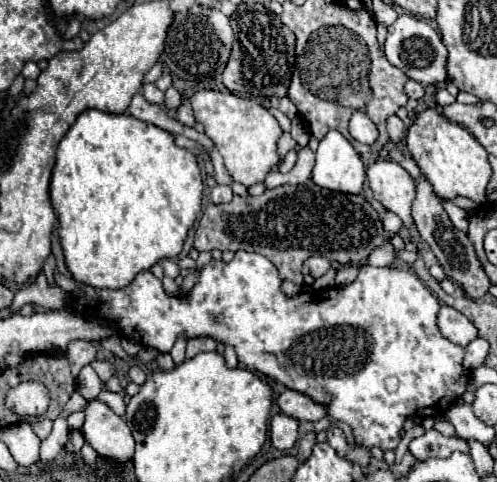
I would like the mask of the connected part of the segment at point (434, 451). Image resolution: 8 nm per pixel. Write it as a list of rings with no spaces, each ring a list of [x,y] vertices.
[[[426,418],[422,422],[422,428],[424,428],[424,434],[418,436],[418,438],[412,438],[408,450],[412,452],[412,456],[422,462],[422,460],[430,460],[430,458],[446,458],[450,456],[452,452],[470,452],[470,446],[464,438],[458,438],[458,436],[452,436],[452,438],[446,438],[442,436],[438,430],[434,430],[434,422],[436,418]]]

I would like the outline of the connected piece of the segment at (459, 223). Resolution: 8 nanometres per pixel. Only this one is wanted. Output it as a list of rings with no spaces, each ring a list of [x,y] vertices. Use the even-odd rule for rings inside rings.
[[[444,202],[444,208],[446,208],[450,220],[454,222],[454,226],[456,226],[458,230],[462,230],[464,234],[468,234],[468,212],[462,210],[462,208],[458,208],[458,206],[452,204],[452,202]]]

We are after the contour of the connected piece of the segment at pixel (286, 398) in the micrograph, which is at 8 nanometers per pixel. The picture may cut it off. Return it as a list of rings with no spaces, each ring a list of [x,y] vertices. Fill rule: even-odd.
[[[286,390],[278,396],[278,408],[286,414],[292,416],[296,420],[308,420],[308,422],[316,422],[322,420],[326,416],[326,406],[318,404],[316,400],[310,400],[310,396],[302,394],[302,392],[294,392],[294,390]]]

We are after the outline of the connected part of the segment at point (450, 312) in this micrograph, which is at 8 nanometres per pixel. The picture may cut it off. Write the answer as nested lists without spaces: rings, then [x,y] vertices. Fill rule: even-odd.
[[[442,306],[438,314],[438,328],[450,342],[460,346],[468,346],[478,338],[478,328],[462,312],[450,306]]]

